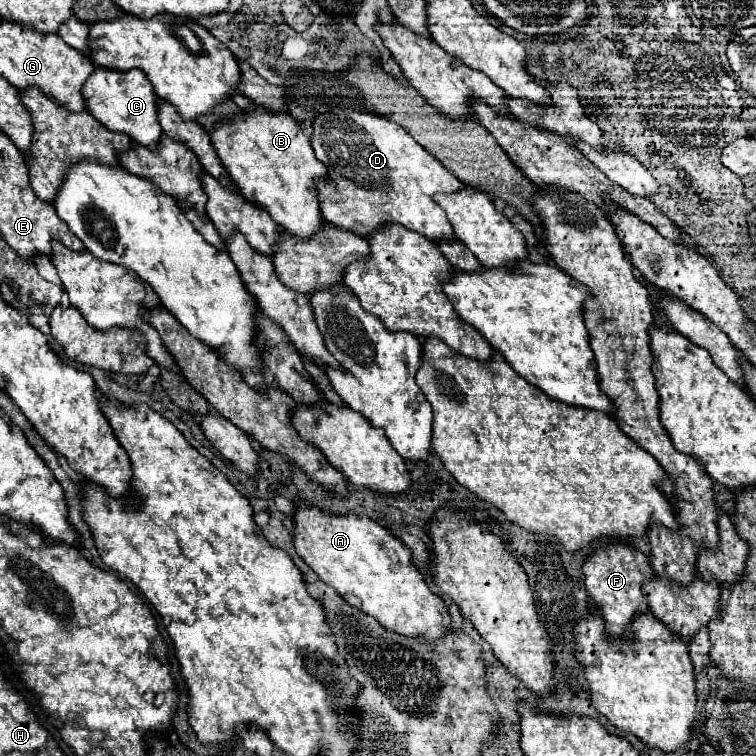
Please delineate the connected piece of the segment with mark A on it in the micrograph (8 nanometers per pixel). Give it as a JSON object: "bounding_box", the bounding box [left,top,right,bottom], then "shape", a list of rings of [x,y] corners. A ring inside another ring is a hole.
{"bounding_box":[295,507,451,641],"shape":[[[297,507],[295,513],[295,551],[301,555],[303,561],[319,575],[319,579],[333,587],[349,605],[361,609],[363,613],[369,613],[375,617],[385,629],[397,631],[403,637],[421,637],[425,641],[435,641],[449,631],[451,617],[447,613],[447,607],[439,595],[435,595],[423,573],[417,569],[417,565],[411,559],[411,551],[397,539],[391,531],[383,529],[381,525],[373,523],[369,517],[359,515],[329,515],[323,513],[317,507]]]}

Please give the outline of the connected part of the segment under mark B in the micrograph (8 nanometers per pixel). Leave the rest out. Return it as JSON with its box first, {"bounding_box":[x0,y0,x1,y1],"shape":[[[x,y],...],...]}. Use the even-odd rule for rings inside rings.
{"bounding_box":[211,107,329,239],"shape":[[[259,107],[217,127],[211,141],[241,195],[249,203],[263,207],[287,233],[297,239],[311,239],[327,225],[321,217],[315,179],[329,181],[329,175],[325,165],[315,157],[309,137],[305,137],[293,117]]]}

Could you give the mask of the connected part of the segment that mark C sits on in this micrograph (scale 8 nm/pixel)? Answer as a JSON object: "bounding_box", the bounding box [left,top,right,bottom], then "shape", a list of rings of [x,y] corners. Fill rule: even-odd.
{"bounding_box":[83,67,163,149],"shape":[[[97,67],[95,73],[87,79],[83,87],[83,95],[87,101],[87,109],[99,123],[103,123],[109,131],[125,133],[133,141],[143,147],[157,149],[163,129],[157,121],[157,95],[151,81],[141,73],[141,69],[131,69],[127,73],[119,73],[113,69]]]}

